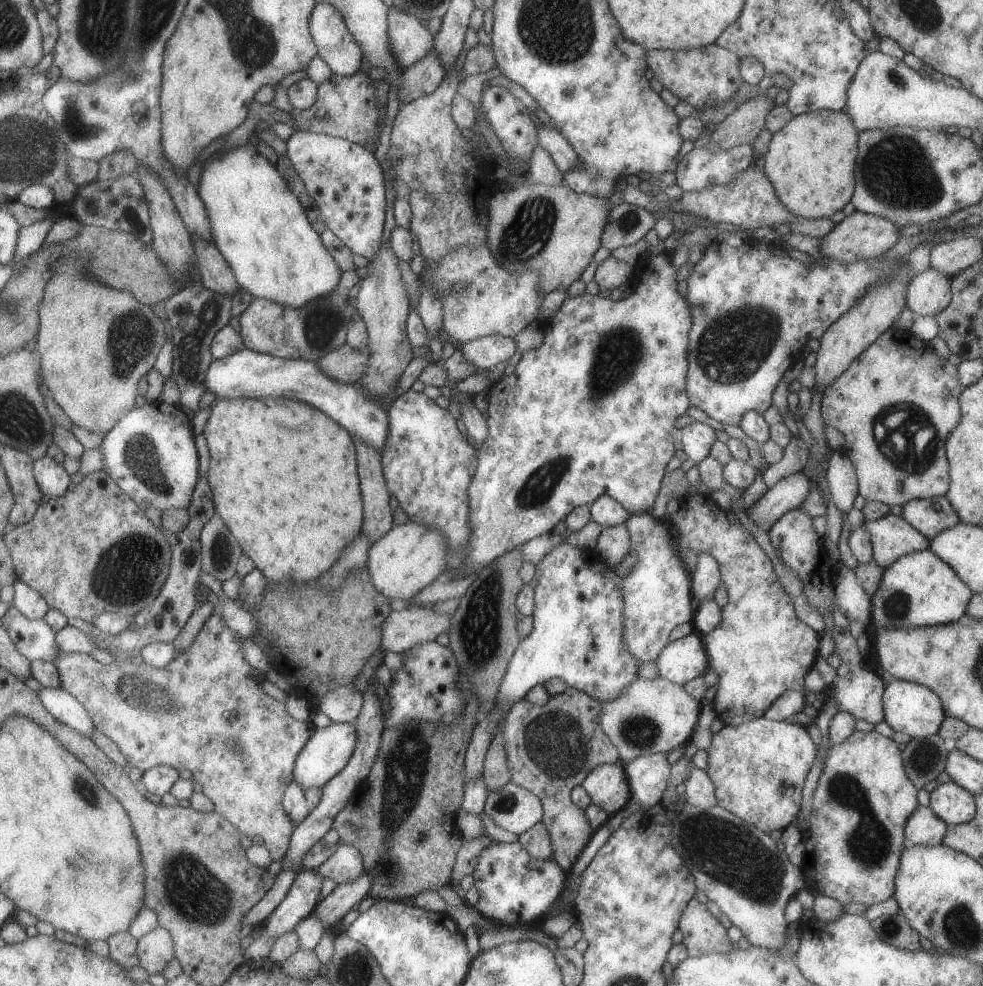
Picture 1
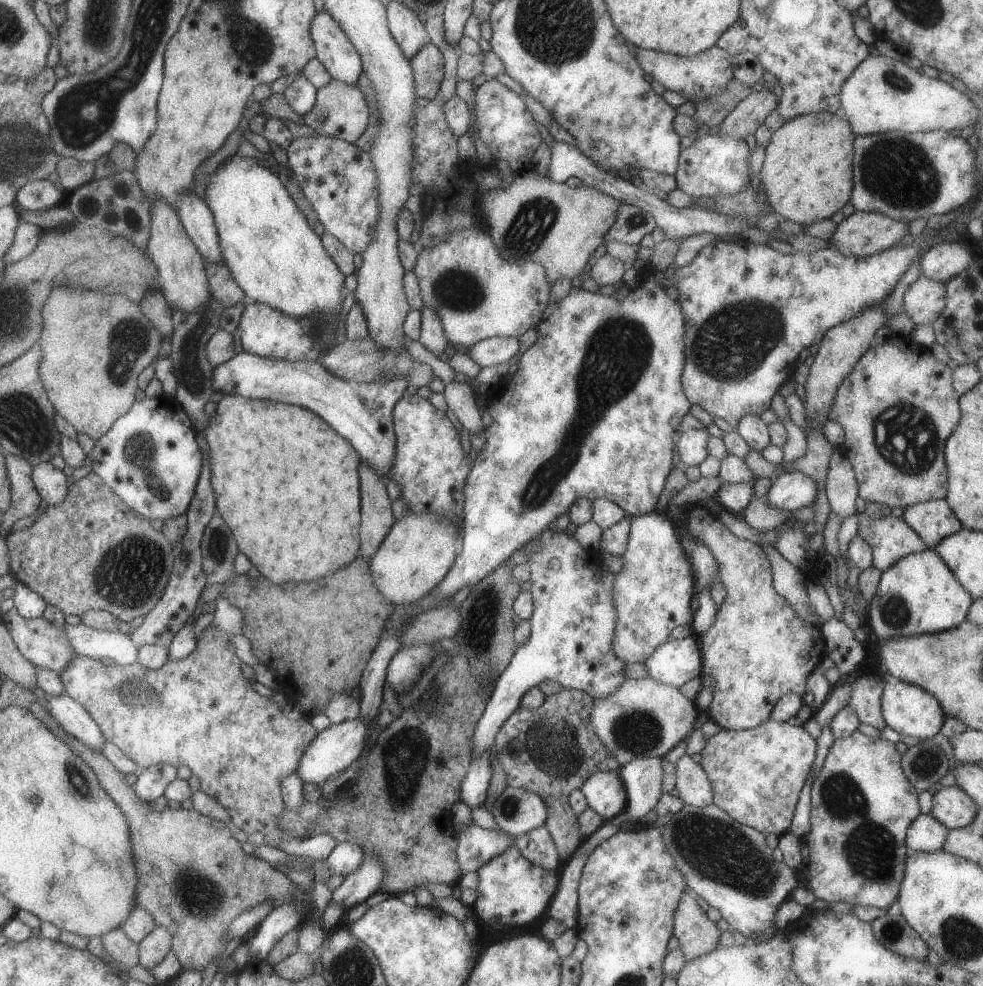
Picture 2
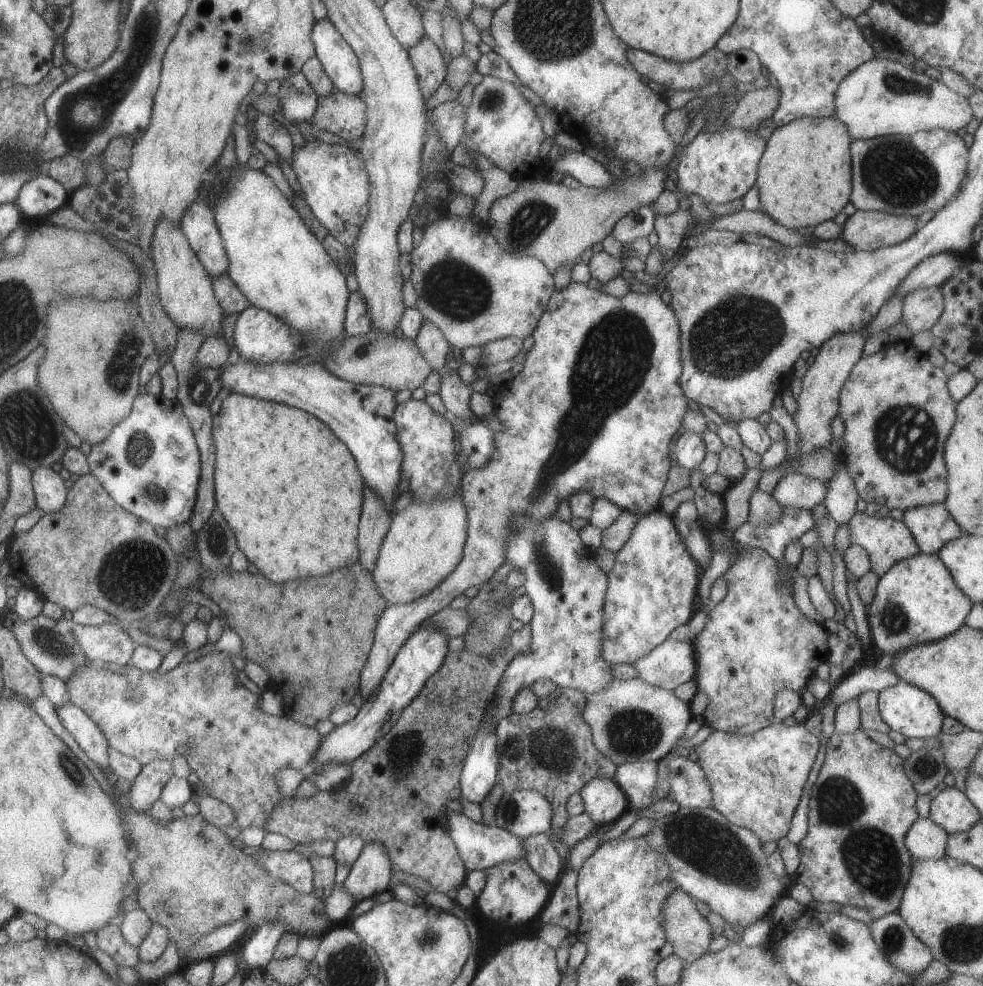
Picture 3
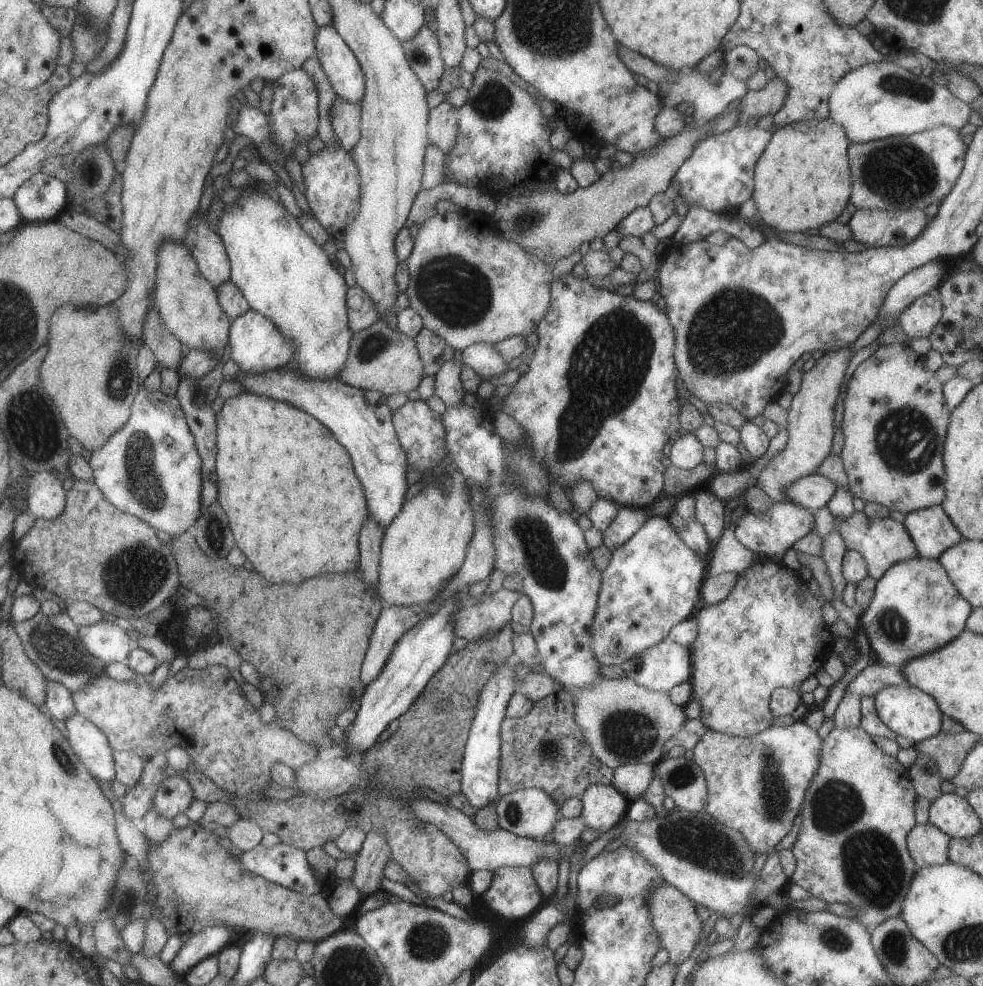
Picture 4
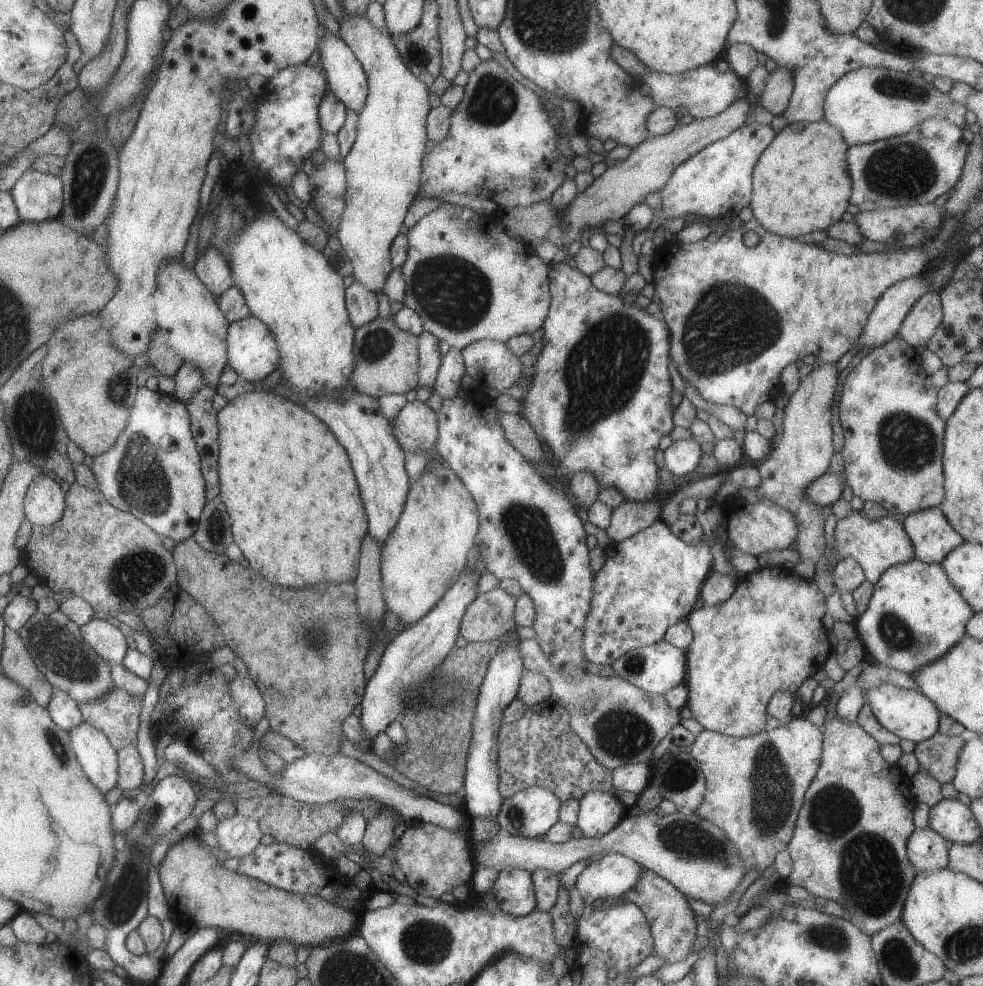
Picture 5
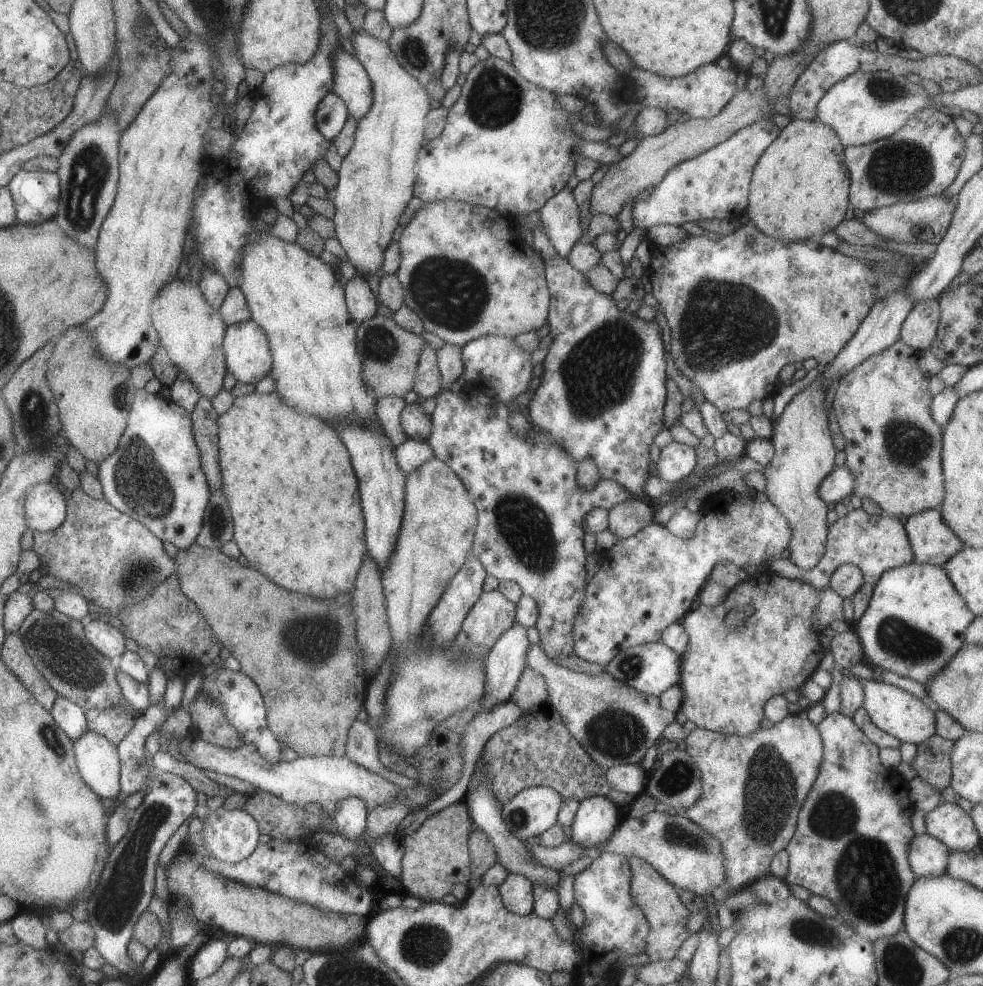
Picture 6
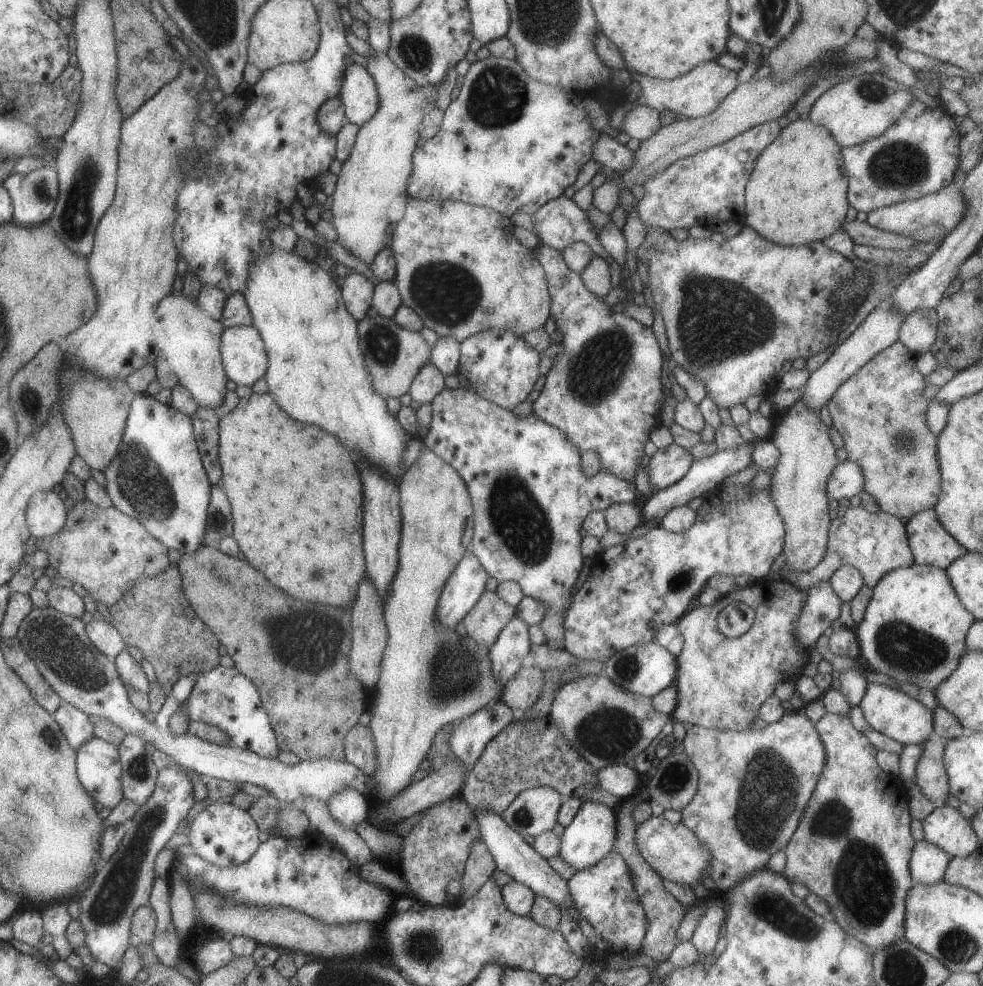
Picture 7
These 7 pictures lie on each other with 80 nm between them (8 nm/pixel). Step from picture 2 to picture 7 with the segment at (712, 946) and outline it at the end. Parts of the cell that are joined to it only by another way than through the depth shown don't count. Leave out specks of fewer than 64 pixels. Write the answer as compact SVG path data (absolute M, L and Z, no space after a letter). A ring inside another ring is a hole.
M639 786L638 790L629 800L620 800L614 808L616 814L616 840L614 850L623 857L625 864L629 867L634 891L636 892L638 901L643 907L647 919L648 925L640 946L641 952L645 954L645 956L652 958L653 961L659 963L664 962L669 954L671 954L674 946L680 942L676 932L686 912L684 906L663 887L663 883L661 883L662 878L643 860L643 857L636 849L633 838L636 824L631 818L630 812L639 801L647 801L644 786Z

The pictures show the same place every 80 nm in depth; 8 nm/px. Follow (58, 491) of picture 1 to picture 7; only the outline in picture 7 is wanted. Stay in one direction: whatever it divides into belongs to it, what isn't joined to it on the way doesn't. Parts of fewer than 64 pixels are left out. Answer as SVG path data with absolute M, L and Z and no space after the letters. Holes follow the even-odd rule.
M52 489L34 492L25 509L30 536L38 539L57 533L66 521L66 511L63 500Z

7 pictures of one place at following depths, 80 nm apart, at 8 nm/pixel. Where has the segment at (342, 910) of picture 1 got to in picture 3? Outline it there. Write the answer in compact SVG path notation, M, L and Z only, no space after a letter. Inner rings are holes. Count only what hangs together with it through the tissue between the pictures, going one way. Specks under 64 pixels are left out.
M377 841L365 843L342 882L343 890L357 904L388 890L394 882L390 871L390 860L382 844Z

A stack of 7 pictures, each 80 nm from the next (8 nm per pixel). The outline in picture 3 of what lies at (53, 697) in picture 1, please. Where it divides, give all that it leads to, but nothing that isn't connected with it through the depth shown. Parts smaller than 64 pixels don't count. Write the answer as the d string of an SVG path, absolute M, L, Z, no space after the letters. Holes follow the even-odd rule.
M71 702L59 705L55 711L62 726L71 734L91 762L94 762L101 772L109 771L109 746L99 727L83 710L78 709Z

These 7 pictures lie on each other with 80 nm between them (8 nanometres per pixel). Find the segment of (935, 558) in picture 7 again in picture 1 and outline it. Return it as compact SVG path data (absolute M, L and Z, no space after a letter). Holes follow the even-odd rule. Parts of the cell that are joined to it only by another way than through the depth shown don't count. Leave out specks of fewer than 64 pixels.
M945 495L904 502L901 510L901 516L907 524L929 540L959 522L957 513Z

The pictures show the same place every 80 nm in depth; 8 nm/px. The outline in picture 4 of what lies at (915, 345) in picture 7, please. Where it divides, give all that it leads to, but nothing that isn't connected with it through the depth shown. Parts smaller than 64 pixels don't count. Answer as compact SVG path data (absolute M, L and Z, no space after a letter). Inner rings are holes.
M935 287L902 308L897 320L903 332L909 337L909 341L912 341L928 337L941 315L942 302L938 287Z

